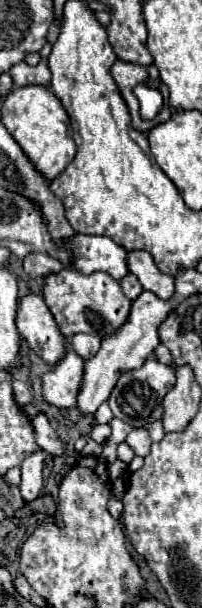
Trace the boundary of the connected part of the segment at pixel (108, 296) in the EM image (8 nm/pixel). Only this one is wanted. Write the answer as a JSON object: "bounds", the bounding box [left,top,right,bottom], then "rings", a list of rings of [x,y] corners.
{"bounds":[43,270,131,338],"rings":[[[61,270],[45,278],[43,296],[65,338],[73,338],[75,334],[95,334],[101,338],[113,336],[113,332],[117,332],[129,318],[131,308],[131,300],[123,294],[119,282],[105,272],[85,276],[77,270]]]}

